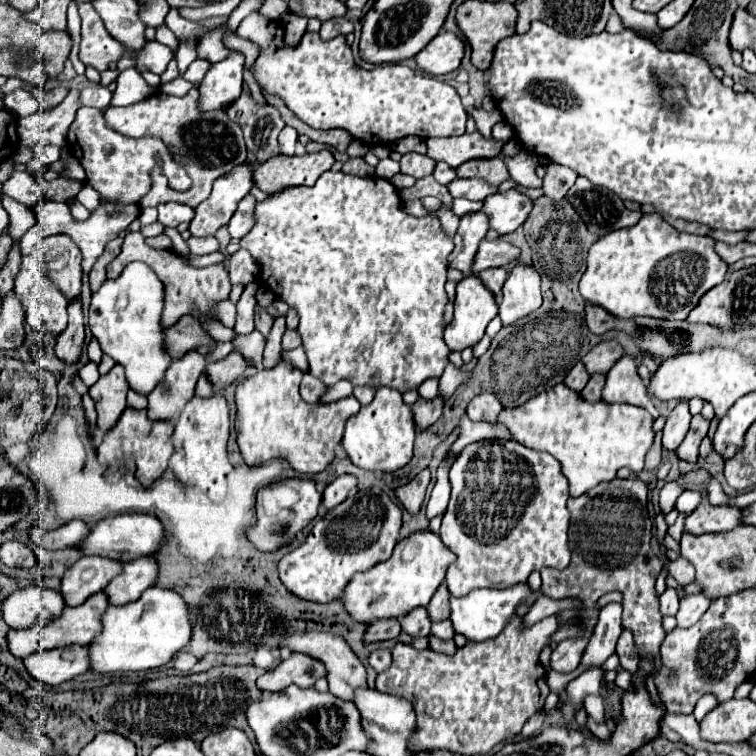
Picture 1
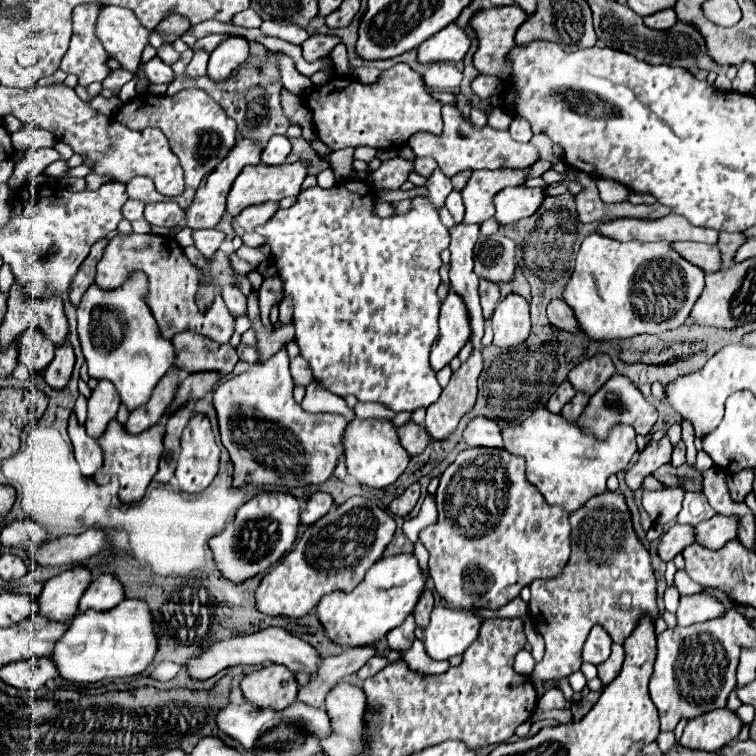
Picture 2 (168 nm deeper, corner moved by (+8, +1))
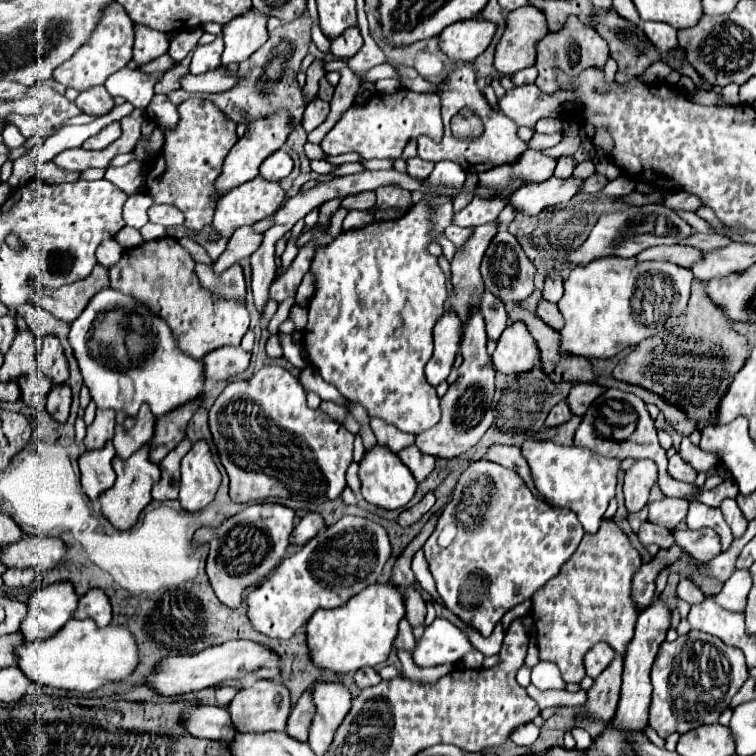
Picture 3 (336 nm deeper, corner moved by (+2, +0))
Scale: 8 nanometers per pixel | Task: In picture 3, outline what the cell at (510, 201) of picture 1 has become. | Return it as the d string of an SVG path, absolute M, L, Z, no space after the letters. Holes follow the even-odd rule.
M550 177L544 183L530 183L530 185L520 187L512 195L510 203L518 211L536 215L548 205L558 205L558 203L570 201L576 193L580 193L582 183L584 183L584 179L578 179L578 177L568 177L568 179Z

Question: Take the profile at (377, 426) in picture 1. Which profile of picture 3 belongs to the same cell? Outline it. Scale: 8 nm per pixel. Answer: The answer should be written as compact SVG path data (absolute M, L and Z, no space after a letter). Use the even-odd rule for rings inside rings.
M376 445L370 453L364 455L360 463L360 481L362 481L362 497L370 505L376 505L386 511L404 507L414 497L416 487L418 487L416 479L408 473L408 467L398 459L398 455L394 455L392 451L380 445Z

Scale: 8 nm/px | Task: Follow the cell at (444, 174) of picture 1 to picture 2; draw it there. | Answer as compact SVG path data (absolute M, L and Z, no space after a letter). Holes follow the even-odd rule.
M416 158L414 160L414 172L418 172L420 176L430 176L436 170L436 162L430 158Z

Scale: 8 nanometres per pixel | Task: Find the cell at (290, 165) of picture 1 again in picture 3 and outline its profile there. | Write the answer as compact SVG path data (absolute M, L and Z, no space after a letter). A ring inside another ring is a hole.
M256 177L248 183L242 183L240 187L234 187L230 189L228 193L224 193L216 205L216 211L214 211L214 221L212 221L212 229L214 229L214 235L208 235L208 239L218 239L218 237L230 237L238 227L242 225L254 225L256 221L262 221L270 215L274 215L282 201L284 201L284 191L280 187L280 183L272 183L272 181L264 181L262 177Z

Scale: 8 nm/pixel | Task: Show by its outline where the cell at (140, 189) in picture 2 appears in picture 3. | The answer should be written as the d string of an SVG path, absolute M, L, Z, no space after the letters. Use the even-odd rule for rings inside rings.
M196 97L184 101L178 107L178 113L180 113L178 127L174 131L166 133L166 143L163 145L162 152L156 157L146 174L146 187L148 187L150 195L154 197L154 203L166 203L166 205L178 207L186 215L186 227L198 233L200 229L212 223L216 206L212 201L214 199L214 182L222 173L224 157L228 155L232 145L238 141L236 123L228 121L228 117L224 117L224 113L220 113L210 101L202 101Z

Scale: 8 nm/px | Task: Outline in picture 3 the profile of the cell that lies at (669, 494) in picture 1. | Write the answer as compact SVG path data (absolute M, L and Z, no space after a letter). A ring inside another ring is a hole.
M664 497L664 499L656 501L656 503L650 503L648 509L650 509L650 515L648 515L650 523L666 527L666 529L672 531L686 517L688 501L686 499Z

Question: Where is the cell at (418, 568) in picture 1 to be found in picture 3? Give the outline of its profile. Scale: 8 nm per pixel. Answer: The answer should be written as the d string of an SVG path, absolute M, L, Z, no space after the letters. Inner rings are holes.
M370 585L336 609L320 609L306 623L306 643L312 665L334 675L352 675L362 667L376 667L390 655L400 619L404 619L402 591L394 585Z

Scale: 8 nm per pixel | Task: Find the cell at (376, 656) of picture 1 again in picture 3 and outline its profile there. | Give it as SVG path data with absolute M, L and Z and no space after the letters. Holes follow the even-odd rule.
M360 669L360 673L354 673L354 681L360 689L366 689L366 687L378 685L382 679L374 669Z

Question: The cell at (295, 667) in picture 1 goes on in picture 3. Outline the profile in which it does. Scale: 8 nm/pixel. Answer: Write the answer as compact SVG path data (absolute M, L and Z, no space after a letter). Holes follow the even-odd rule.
M256 681L248 689L240 689L228 705L232 727L240 733L248 731L284 731L290 713L290 693L284 685L274 681Z

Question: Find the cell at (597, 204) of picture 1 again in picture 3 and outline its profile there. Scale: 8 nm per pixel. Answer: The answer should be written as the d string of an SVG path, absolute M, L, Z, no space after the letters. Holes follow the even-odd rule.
M674 191L666 197L666 207L670 207L672 211L694 211L700 205L702 205L700 197L686 191Z

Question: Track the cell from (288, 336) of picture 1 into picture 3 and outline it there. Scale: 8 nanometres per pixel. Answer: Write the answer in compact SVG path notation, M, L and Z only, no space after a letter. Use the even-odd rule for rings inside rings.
M264 365L248 381L228 383L208 411L208 427L220 463L230 477L230 499L234 503L284 497L308 503L338 499L346 487L346 469L352 463L354 435L342 431L338 421L330 421L322 411L306 407L306 391L298 379L278 365Z

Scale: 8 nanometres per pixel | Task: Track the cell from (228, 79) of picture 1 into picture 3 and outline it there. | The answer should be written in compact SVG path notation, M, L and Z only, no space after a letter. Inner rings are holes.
M254 9L246 11L240 17L234 17L230 23L224 25L222 37L224 37L224 53L222 53L222 65L228 63L242 63L248 55L252 55L256 49L260 49L266 39L266 15L256 13Z

